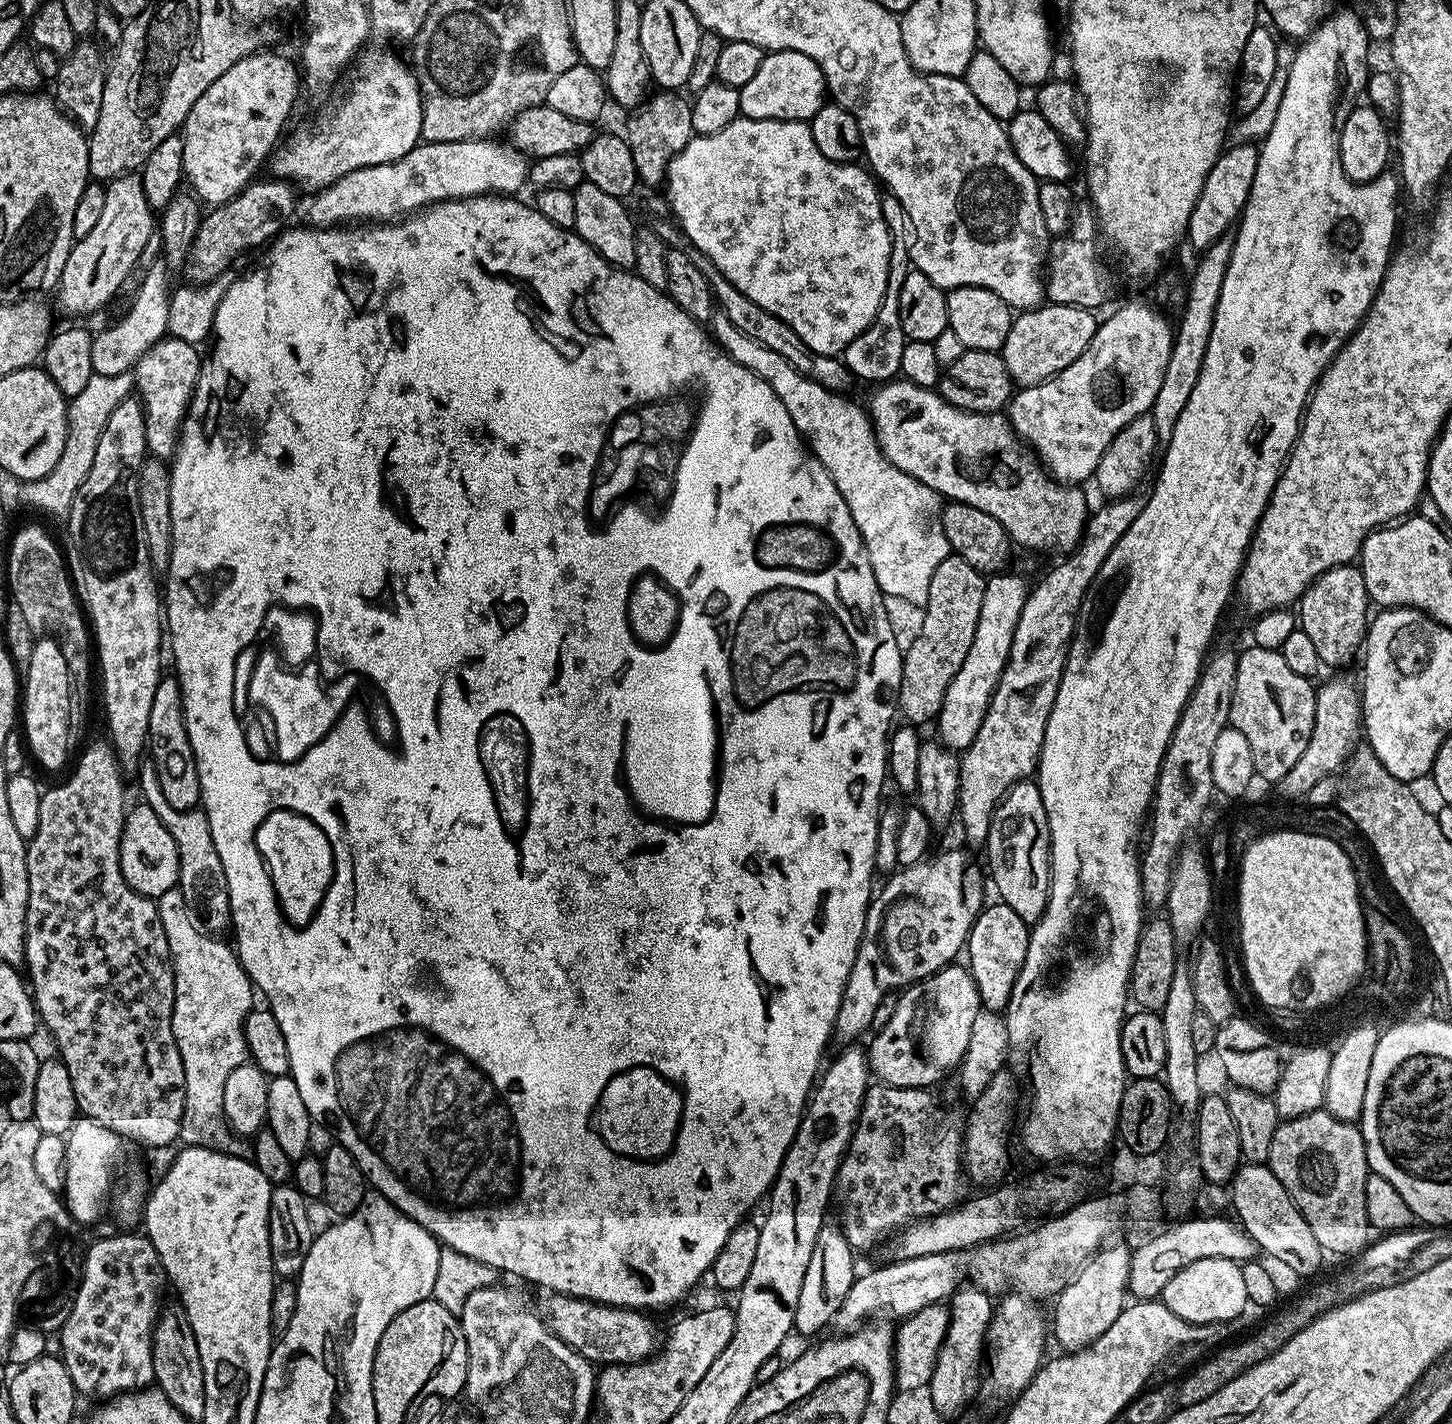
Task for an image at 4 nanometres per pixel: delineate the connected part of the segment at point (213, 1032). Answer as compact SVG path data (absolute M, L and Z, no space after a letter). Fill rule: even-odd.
M179 887L166 890L156 900L158 918L162 918L162 930L166 930L166 942L172 955L172 974L174 976L174 1010L172 1011L172 1029L178 1042L178 1054L182 1054L182 1066L186 1074L186 1106L182 1110L182 1126L179 1143L190 1148L218 1150L222 1154L247 1157L250 1144L245 1137L232 1131L222 1110L222 1089L226 1086L226 1077L234 1071L234 1066L248 1060L246 1038L244 1037L244 1019L254 1007L254 985L244 972L240 958L233 945L217 938L200 927L192 911L186 906Z

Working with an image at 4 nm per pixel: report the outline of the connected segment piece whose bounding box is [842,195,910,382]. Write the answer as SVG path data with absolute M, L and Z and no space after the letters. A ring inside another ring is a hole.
M885 195L881 199L882 214L892 236L892 249L890 250L890 270L886 278L886 294L882 298L882 306L874 318L874 322L842 354L847 368L857 381L876 380L875 382L888 382L900 376L902 366L902 350L906 337L902 330L902 318L898 318L898 294L902 294L902 282L906 282L906 274L910 271L910 225L902 210L902 202L898 198Z

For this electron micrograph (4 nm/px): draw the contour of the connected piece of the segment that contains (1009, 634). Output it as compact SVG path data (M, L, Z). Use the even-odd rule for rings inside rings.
M1004 570L987 577L982 594L982 614L978 614L978 630L974 630L974 642L970 642L970 650L966 653L966 662L962 662L962 670L954 674L954 682L950 682L946 690L942 710L934 724L940 731L940 743L957 754L963 753L965 748L972 745L978 734L978 726L982 726L982 718L986 718L990 698L1010 658L1014 626L1018 626L1022 606L1026 606L1030 591L1029 581L1024 581L1020 576L1011 576L1010 573L1011 571Z

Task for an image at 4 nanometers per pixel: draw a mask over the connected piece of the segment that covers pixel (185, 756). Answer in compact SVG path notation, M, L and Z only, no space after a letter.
M161 675L158 690L154 690L147 747L150 749L150 762L158 774L158 783L162 786L162 794L170 802L170 806L174 806L174 810L195 809L200 804L200 783L194 750L190 746L186 730L182 690L175 675Z

